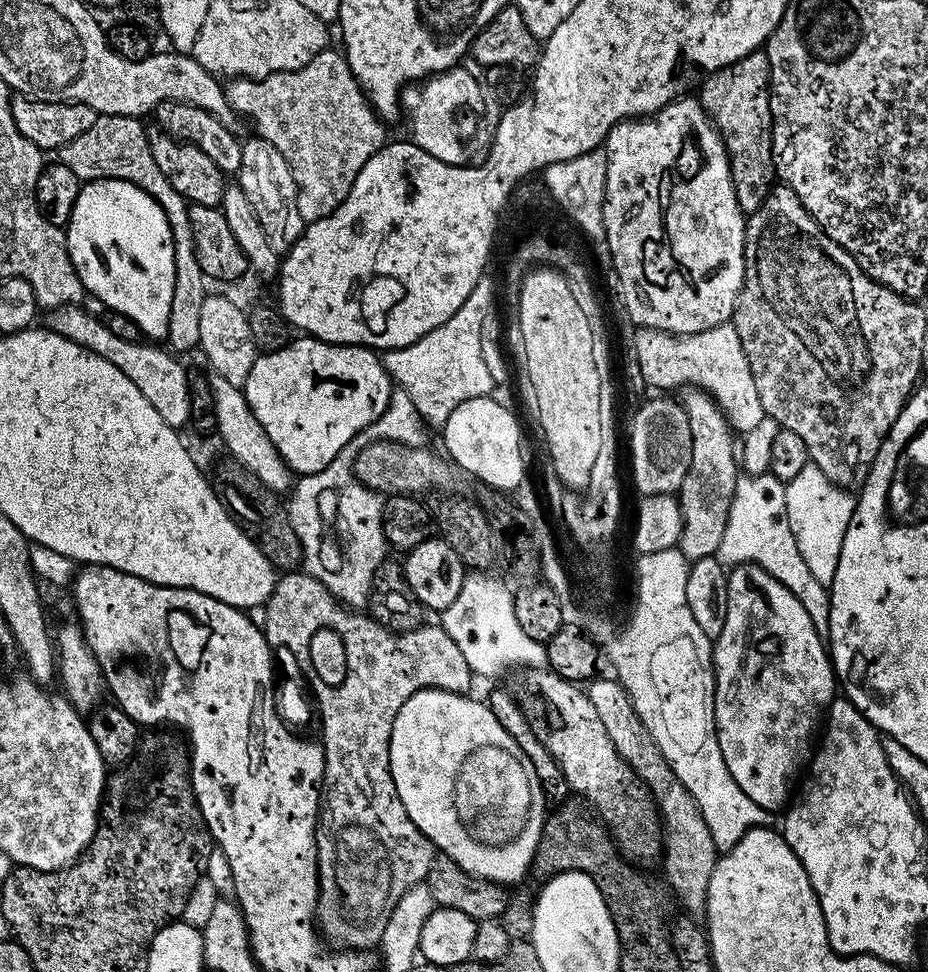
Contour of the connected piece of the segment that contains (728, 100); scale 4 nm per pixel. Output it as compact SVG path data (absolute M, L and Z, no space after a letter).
M757 50L738 58L738 62L728 64L725 68L719 68L716 72L711 72L698 88L699 102L705 112L712 117L712 125L720 131L720 137L728 148L734 194L745 214L754 213L758 210L758 206L762 206L777 179L774 154L772 153L772 115L770 114L770 90L768 89L771 84L772 75L770 74L767 51Z

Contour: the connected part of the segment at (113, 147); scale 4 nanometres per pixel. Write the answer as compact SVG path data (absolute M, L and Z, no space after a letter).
M97 115L94 126L86 130L86 134L78 134L63 148L59 149L59 163L70 166L74 170L76 177L81 182L90 180L125 180L131 184L136 184L146 194L150 194L162 206L166 214L166 222L170 222L170 234L174 242L174 298L170 298L170 322L168 323L168 335L166 344L173 353L188 352L191 348L195 349L200 342L200 326L202 319L202 302L210 294L210 281L204 275L202 266L198 266L198 258L194 254L194 230L190 230L190 214L188 213L189 203L184 199L182 194L170 186L170 181L166 179L166 174L158 170L154 162L154 154L150 154L150 142L148 141L149 129L144 128L145 121L135 116L101 116Z

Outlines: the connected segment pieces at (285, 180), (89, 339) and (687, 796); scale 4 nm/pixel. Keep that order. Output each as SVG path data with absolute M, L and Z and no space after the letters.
M250 136L242 142L242 146L242 163L236 173L236 182L246 194L250 206L254 206L254 214L258 214L258 222L262 222L262 230L266 230L270 246L274 246L278 253L288 252L306 227L298 210L297 183L285 158L268 139Z
M68 304L65 308L53 308L47 313L46 327L51 332L62 334L70 338L70 342L78 342L86 350L106 358L106 362L114 362L138 390L142 390L142 395L150 401L150 406L158 410L171 428L183 429L183 424L193 419L193 399L188 383L188 374L185 365L180 365L175 355L163 347L152 342L137 342L118 338L104 325L103 319L99 315L91 316L87 312L87 307Z
M609 678L609 680L600 679L593 679L587 685L586 691L590 698L590 703L594 705L598 718L602 718L602 726L606 726L606 734L610 734L610 742L614 742L614 750L628 763L630 770L634 770L636 777L644 783L648 793L652 796L652 801L656 804L656 809L660 812L660 826L664 838L662 865L664 864L665 877L663 876L663 879L666 884L666 879L668 879L669 885L667 884L667 887L670 892L670 887L672 887L672 892L680 899L680 904L684 907L683 911L685 913L703 913L708 907L710 874L714 874L714 866L718 859L716 843L714 838L710 838L710 826L706 826L706 818L702 818L702 814L698 810L690 790L686 790L686 786L682 786L682 782L678 782L678 774L674 774L674 770L670 770L670 762L666 762L662 750L658 750L654 738L650 738L646 726L638 718L638 714L634 710L634 702L630 702L626 690L620 685L620 681L615 678Z

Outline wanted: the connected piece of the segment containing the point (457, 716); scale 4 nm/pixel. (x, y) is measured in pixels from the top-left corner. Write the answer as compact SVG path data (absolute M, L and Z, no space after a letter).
M424 688L420 692L415 692L410 698L406 698L402 710L398 710L394 718L394 730L390 734L390 774L394 778L398 798L402 806L406 806L406 814L410 814L410 820L418 826L418 830L426 834L426 838L431 841L437 853L458 862L458 866L462 866L462 870L466 870L471 876L481 876L494 884L509 886L508 884L518 883L527 874L528 868L530 872L530 865L536 859L538 842L546 819L546 811L544 812L546 797L538 782L538 774L534 774L534 762L530 762L530 758L522 754L522 746L518 746L518 742L514 742L514 738L510 738L510 734L502 730L498 718L494 718L494 714L483 699L471 700L470 697L471 695L458 692Z

